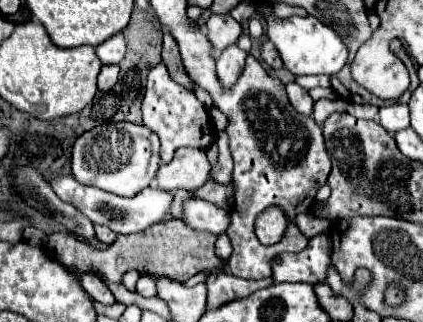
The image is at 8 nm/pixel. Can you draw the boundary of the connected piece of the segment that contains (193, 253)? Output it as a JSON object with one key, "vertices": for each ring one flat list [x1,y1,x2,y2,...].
{"vertices":[[167,219,141,233,119,235,117,241,111,247,107,247,105,251,93,249,89,243,79,241,77,237,65,231,51,233,47,237,47,247,51,249,55,259,65,263,67,267,77,265,83,271,91,271,91,267,95,267,113,283,119,283,121,275,129,269,139,269,151,277,169,277,173,281,183,283,201,271,213,271,213,269,227,267,227,263,215,255,215,239,217,237,213,233,207,233,207,231,197,233,189,229,181,219]]}

